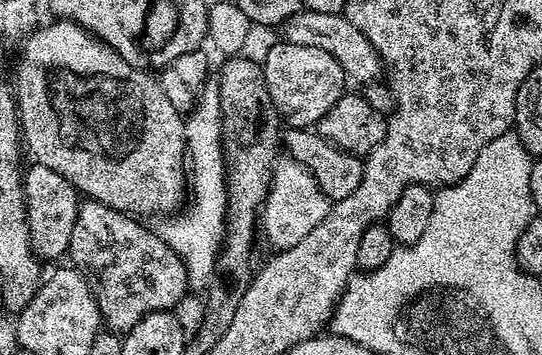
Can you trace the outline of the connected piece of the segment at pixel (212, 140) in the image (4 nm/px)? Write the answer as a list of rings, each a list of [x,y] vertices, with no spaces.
[[[207,83],[202,89],[202,95],[199,96],[197,104],[190,109],[185,122],[188,149],[188,203],[181,214],[167,219],[170,221],[160,228],[160,235],[185,262],[187,281],[191,285],[202,286],[216,272],[214,208],[222,210],[227,207],[226,160],[222,153],[222,114],[217,83]]]

